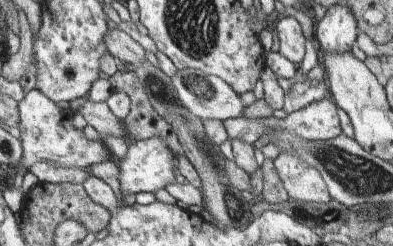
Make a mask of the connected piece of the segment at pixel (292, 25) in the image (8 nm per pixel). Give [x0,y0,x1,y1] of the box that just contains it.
[273,17,306,63]

